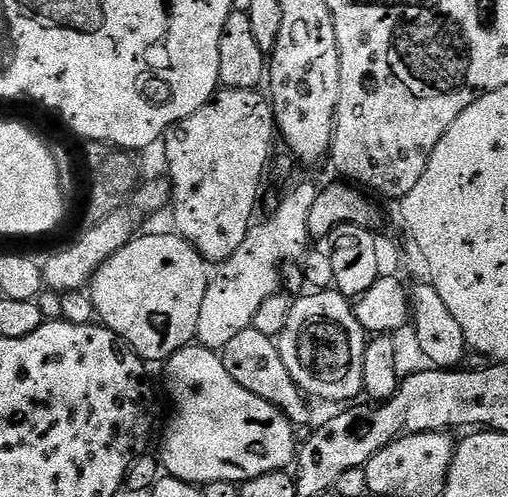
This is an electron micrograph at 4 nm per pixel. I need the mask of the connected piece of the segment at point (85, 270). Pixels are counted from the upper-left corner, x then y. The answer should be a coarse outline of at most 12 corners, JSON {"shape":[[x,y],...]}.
{"shape":[[145,181],[124,209],[87,227],[43,263],[43,285],[85,289],[144,218],[169,205],[167,181]]}

